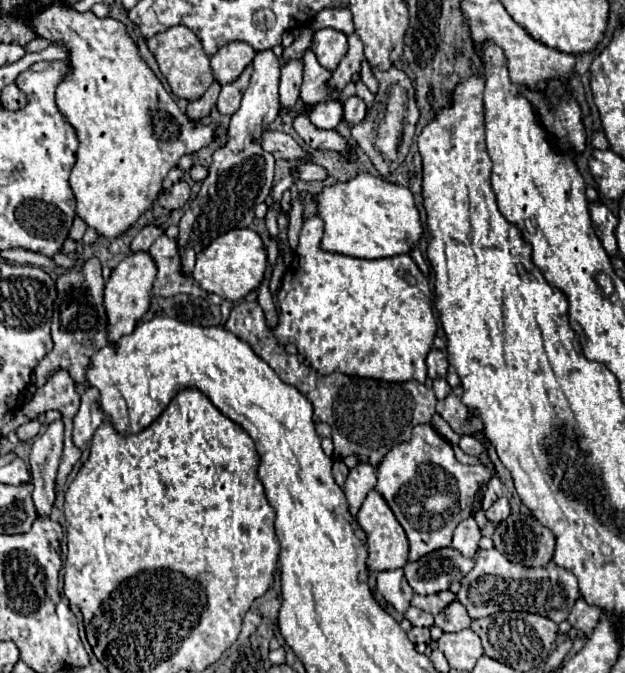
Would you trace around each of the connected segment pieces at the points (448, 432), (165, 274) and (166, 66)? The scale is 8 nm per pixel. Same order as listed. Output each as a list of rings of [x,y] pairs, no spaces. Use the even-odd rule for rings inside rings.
[[[436,420],[434,422],[434,426],[440,430],[440,434],[452,444],[452,446],[456,446],[458,444],[458,440],[460,440],[460,436],[456,436],[454,432],[452,432],[452,428],[448,428],[448,424],[444,424],[444,420]]]
[[[162,234],[152,246],[150,246],[150,256],[154,258],[158,266],[158,276],[154,282],[154,294],[156,296],[174,296],[174,294],[188,294],[194,298],[208,298],[208,292],[204,292],[192,276],[186,276],[180,264],[180,254],[178,254],[178,242]]]
[[[172,26],[172,28],[148,38],[146,44],[148,44],[150,52],[154,54],[158,66],[160,66],[160,72],[164,74],[164,78],[168,80],[168,84],[176,96],[186,98],[186,100],[196,100],[196,98],[204,96],[206,90],[210,88],[210,84],[214,82],[214,76],[212,76],[212,68],[210,68],[210,58],[206,56],[202,42],[190,28]]]

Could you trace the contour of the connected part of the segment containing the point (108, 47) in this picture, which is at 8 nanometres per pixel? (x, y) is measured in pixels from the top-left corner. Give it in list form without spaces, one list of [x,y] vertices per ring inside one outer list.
[[[52,4],[52,8],[46,8],[44,12],[40,12],[40,16],[32,16],[32,24],[36,26],[36,34],[46,38],[46,40],[64,40],[66,42],[66,48],[70,52],[70,76],[60,82],[58,90],[56,90],[56,104],[58,104],[58,110],[64,114],[64,118],[76,128],[78,132],[78,140],[80,140],[80,148],[76,152],[76,164],[72,168],[72,174],[70,174],[70,188],[74,192],[74,198],[76,198],[76,214],[90,226],[94,228],[100,236],[104,238],[118,238],[122,234],[126,234],[132,224],[146,212],[152,208],[154,200],[158,198],[158,194],[162,192],[162,182],[166,178],[166,174],[170,172],[170,168],[174,168],[178,164],[178,160],[186,154],[194,154],[198,152],[200,148],[212,144],[212,140],[216,138],[216,130],[218,130],[218,124],[210,122],[210,124],[204,124],[204,122],[198,122],[198,120],[192,120],[188,118],[182,110],[178,114],[178,104],[172,100],[172,96],[164,90],[162,82],[154,76],[154,72],[144,64],[140,52],[138,52],[138,46],[132,42],[132,38],[126,34],[126,26],[114,18],[96,18],[92,12],[84,12],[84,14],[78,14],[74,12],[74,8],[64,8],[64,4]]]

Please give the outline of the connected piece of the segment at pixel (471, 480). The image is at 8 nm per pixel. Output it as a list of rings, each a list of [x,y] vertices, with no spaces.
[[[428,424],[416,426],[408,444],[400,444],[400,448],[392,448],[392,452],[384,456],[378,468],[376,490],[384,496],[406,530],[410,562],[416,562],[438,548],[450,546],[456,526],[472,514],[474,496],[490,474],[494,474],[492,468],[460,464],[454,458],[452,446]]]

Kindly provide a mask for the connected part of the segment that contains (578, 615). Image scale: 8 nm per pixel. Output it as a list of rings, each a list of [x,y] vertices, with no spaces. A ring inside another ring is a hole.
[[[578,598],[574,608],[570,610],[568,622],[578,630],[580,636],[588,636],[596,626],[596,622],[600,620],[600,614],[602,614],[600,606],[592,606],[584,598]]]

